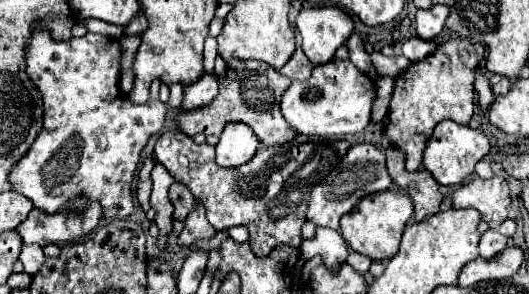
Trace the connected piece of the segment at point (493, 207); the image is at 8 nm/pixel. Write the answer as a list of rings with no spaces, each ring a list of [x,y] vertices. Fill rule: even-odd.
[[[475,177],[471,179],[471,183],[461,185],[453,193],[453,207],[477,209],[483,221],[489,223],[489,227],[499,227],[507,219],[509,205],[511,205],[511,193],[503,177],[491,177],[491,179]]]

